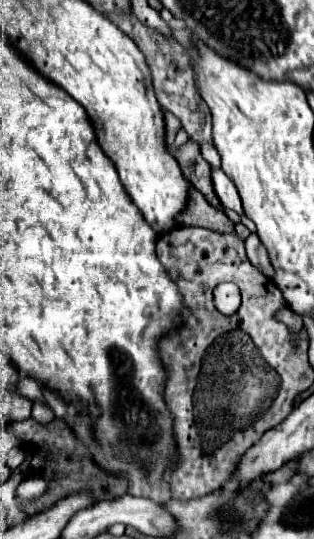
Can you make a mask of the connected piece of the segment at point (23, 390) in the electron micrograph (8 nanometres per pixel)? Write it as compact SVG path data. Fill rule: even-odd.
M24 376L24 378L20 378L20 380L18 380L18 384L16 384L16 390L18 390L18 394L22 394L22 396L30 398L32 402L34 402L34 400L46 402L46 400L44 400L44 396L42 396L42 392L40 392L40 386L38 386L38 382L36 382L34 378L30 378L30 376Z

